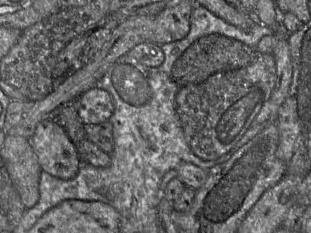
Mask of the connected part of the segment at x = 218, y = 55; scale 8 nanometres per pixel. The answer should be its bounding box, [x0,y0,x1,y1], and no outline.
[171,34,257,86]

